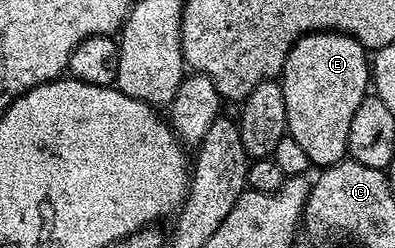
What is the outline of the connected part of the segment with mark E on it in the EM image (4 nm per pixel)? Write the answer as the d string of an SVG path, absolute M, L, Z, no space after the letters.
M310 31L303 35L284 57L282 86L288 118L287 134L294 141L298 141L298 145L302 145L313 168L329 167L347 156L350 122L358 105L367 98L366 89L368 87L369 90L372 79L366 55L367 50L351 35L340 31Z

